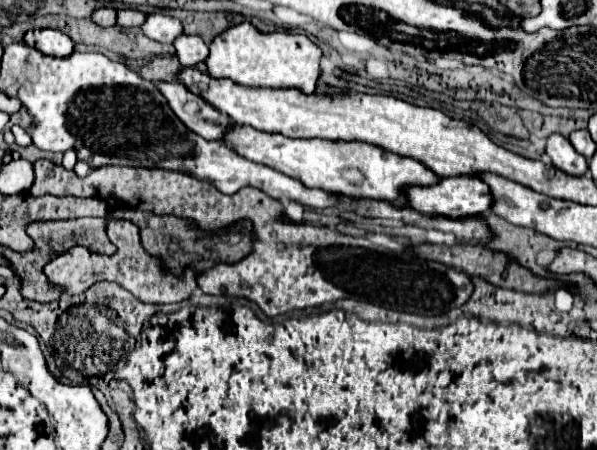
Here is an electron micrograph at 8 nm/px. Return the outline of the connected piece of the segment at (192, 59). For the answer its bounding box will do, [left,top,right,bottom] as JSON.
[174,34,208,66]

